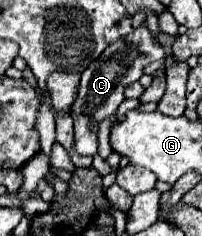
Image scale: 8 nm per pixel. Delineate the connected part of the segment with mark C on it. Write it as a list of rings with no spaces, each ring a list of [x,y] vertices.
[[[143,23],[141,27],[137,27],[131,35],[111,43],[105,51],[103,57],[99,57],[99,61],[95,61],[93,65],[89,65],[83,73],[81,73],[81,83],[79,83],[79,95],[77,101],[73,103],[69,115],[73,119],[73,127],[75,127],[75,143],[73,143],[73,151],[77,155],[95,155],[97,153],[97,131],[99,131],[99,123],[103,119],[109,119],[117,107],[121,105],[121,101],[125,101],[125,87],[129,83],[139,81],[139,77],[143,75],[143,69],[159,59],[165,59],[167,53],[163,49],[163,45],[153,37],[153,33],[147,29],[147,23]]]

